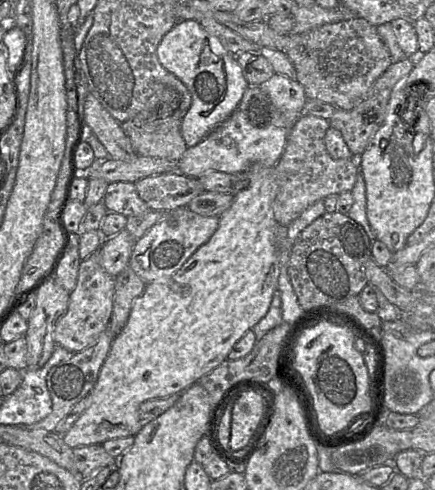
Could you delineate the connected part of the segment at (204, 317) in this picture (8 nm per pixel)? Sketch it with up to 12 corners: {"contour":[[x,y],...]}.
{"contour":[[272,166],[114,337],[71,449],[135,436],[268,312]]}

